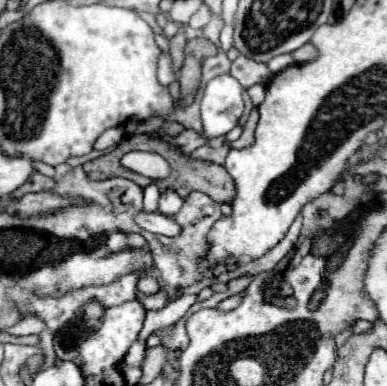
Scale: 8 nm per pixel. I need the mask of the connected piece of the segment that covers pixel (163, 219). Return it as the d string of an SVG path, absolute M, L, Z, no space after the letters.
M138 213L136 223L146 231L162 233L168 237L174 237L180 233L180 225L176 225L172 219L168 219L166 215L160 215L160 213Z

